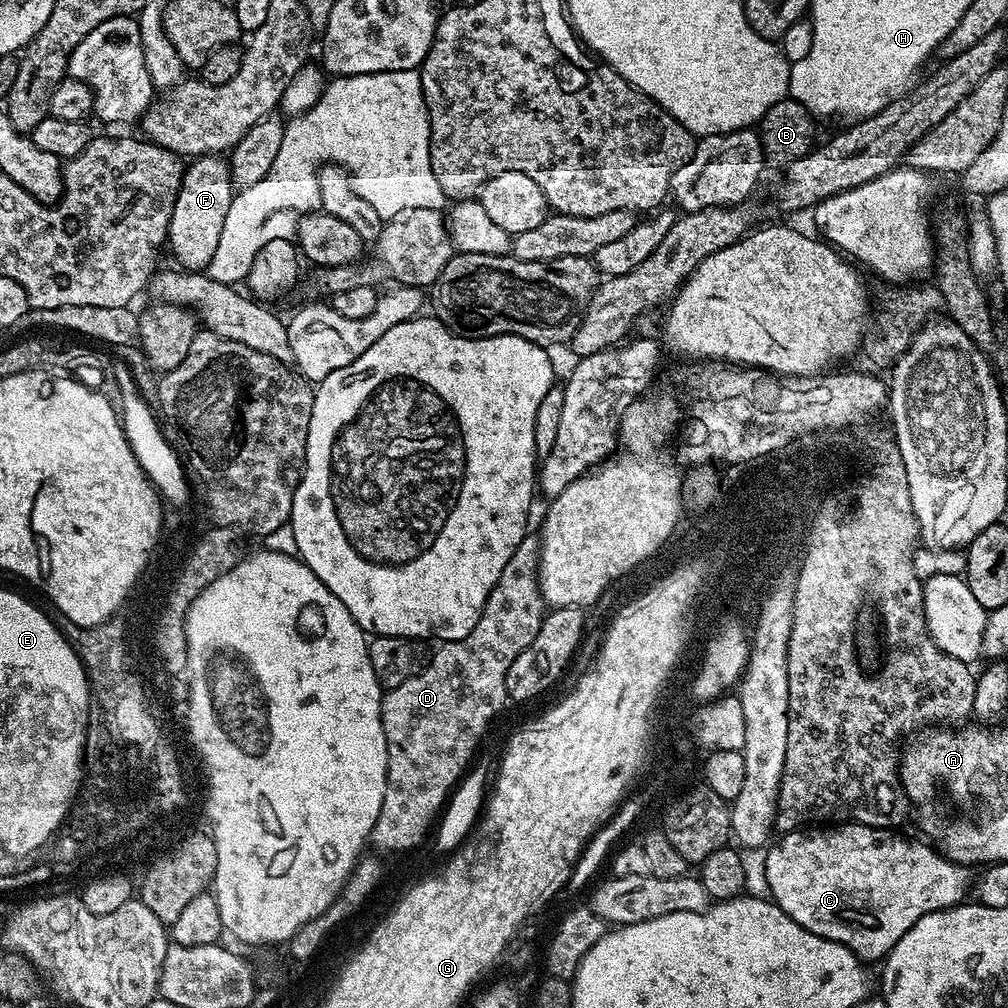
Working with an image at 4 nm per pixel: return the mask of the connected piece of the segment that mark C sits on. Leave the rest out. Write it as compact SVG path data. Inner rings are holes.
M844 822L839 826L797 830L781 835L780 841L777 839L768 848L766 858L771 899L785 914L794 918L798 926L846 946L865 962L883 961L898 938L902 938L902 934L906 934L918 918L943 908L952 908L970 892L969 869L965 865L947 860L931 843L919 844L898 833L887 828Z

